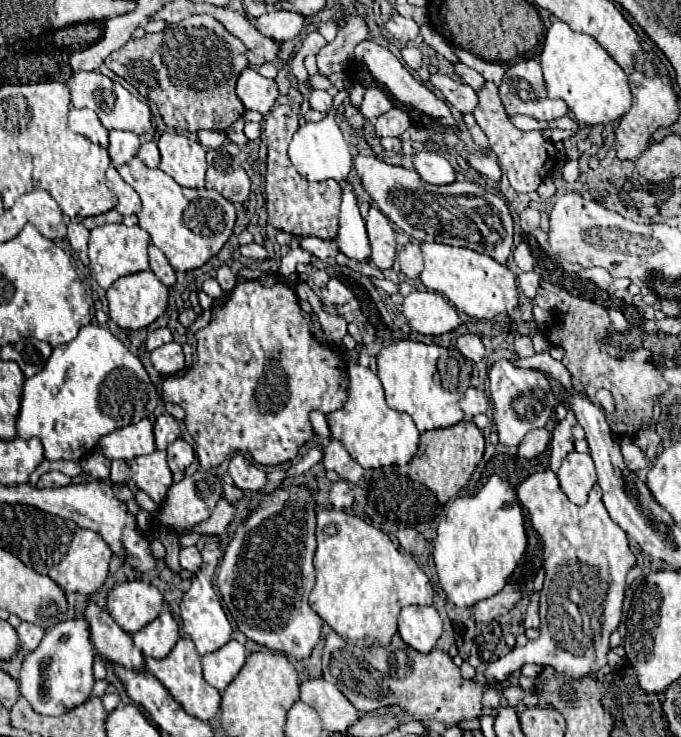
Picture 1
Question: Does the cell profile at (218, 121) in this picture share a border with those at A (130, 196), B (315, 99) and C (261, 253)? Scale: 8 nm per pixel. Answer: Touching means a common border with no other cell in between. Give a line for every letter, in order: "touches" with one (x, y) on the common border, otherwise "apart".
A: apart
B: apart
C: apart

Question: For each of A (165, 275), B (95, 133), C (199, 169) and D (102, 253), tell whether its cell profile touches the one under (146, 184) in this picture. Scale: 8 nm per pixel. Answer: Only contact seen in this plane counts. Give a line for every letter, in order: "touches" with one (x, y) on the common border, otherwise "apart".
A: touches (164, 255)
B: apart
C: touches (178, 183)
D: touches (146, 231)

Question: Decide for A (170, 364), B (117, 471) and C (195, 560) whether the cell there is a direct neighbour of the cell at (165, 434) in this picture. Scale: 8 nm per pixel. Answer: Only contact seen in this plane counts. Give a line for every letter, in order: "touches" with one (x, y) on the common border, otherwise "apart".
A: apart
B: apart
C: apart

